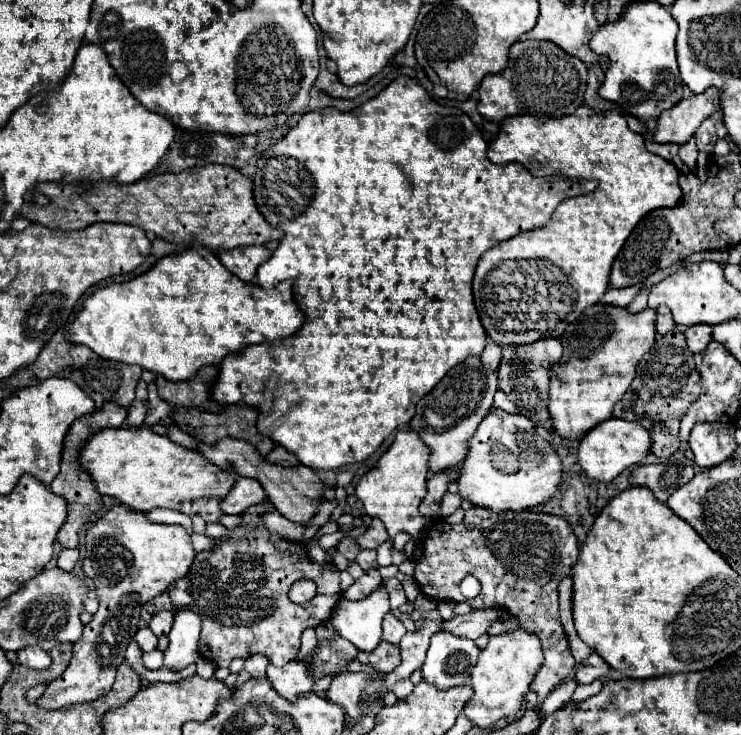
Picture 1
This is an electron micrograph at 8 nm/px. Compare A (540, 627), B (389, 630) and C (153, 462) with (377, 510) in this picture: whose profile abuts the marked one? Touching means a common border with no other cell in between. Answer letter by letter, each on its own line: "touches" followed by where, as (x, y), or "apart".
A: touches (427, 529)
B: apart
C: apart

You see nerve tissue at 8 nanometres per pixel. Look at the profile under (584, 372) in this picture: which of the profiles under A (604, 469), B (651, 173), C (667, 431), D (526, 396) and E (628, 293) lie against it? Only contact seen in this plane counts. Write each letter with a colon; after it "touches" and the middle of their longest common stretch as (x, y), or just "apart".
A: touches (594, 426)
B: touches (578, 316)
C: touches (634, 376)
D: touches (548, 390)
E: touches (612, 304)

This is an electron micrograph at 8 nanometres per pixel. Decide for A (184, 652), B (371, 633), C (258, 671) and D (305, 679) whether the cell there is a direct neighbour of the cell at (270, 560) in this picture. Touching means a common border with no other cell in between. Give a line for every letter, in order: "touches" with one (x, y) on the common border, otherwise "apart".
A: touches (200, 625)
B: touches (334, 608)
C: touches (261, 654)
D: touches (283, 665)

